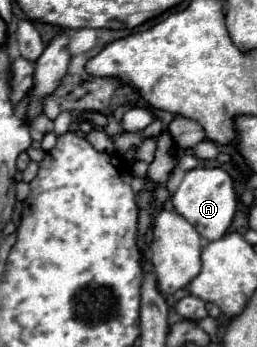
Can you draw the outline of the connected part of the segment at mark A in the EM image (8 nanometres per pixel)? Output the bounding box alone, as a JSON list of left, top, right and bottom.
[172,167,238,241]

